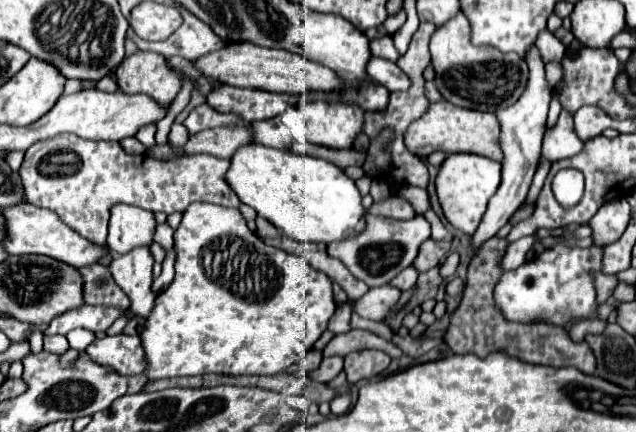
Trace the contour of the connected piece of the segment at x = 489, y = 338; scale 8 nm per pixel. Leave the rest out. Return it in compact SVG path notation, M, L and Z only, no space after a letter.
M494 238L488 240L480 252L472 258L468 266L468 276L466 276L466 290L460 306L452 314L448 334L444 342L450 346L454 354L476 354L476 356L488 356L492 352L504 352L512 358L518 358L528 364L540 364L540 366L552 366L552 368L562 368L562 366L574 366L584 374L594 374L596 372L596 358L590 350L588 344L580 342L574 344L570 336L564 332L560 326L552 326L546 322L508 322L502 318L500 310L496 310L496 302L492 296L492 290L496 282L500 280L500 274L504 274L500 262L506 254L508 240L504 238Z

